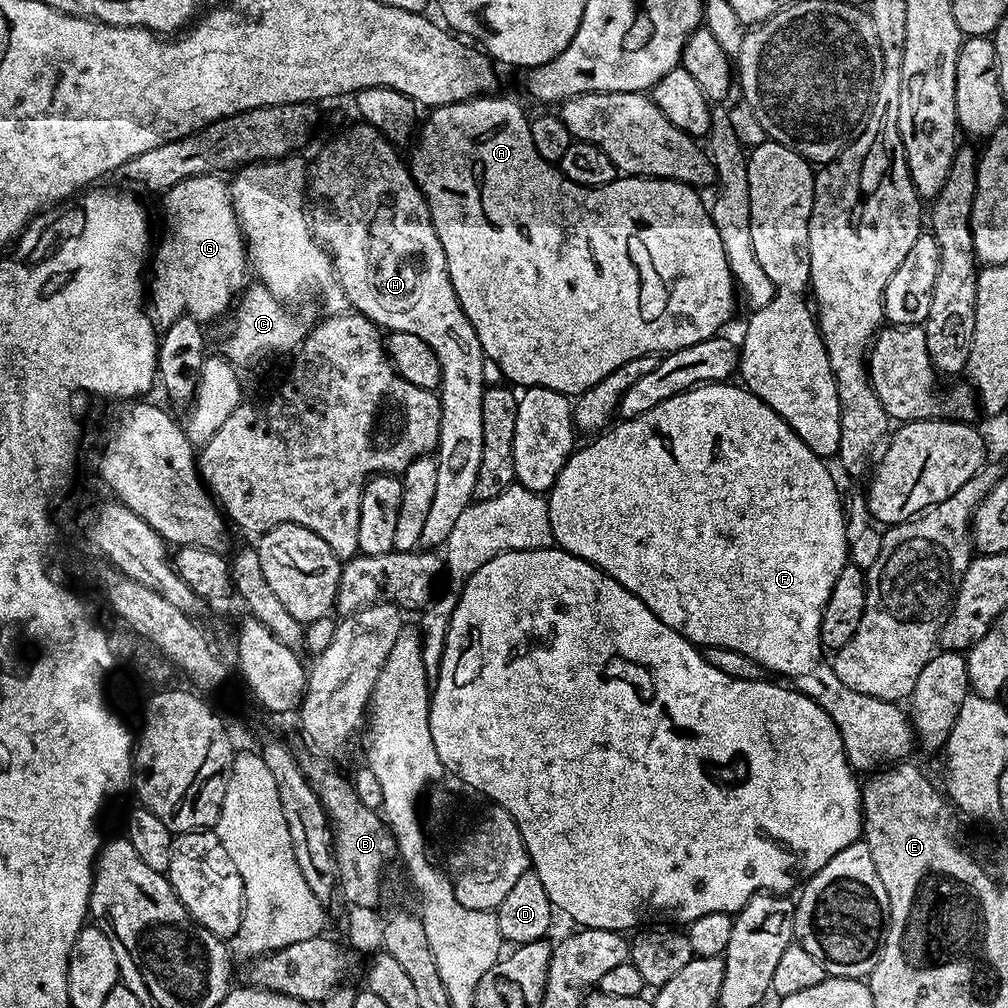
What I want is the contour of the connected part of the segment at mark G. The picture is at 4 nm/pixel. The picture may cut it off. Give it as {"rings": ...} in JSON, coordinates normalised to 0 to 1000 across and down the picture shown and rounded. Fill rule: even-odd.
{"rings":[[[212,173],[187,175],[168,187],[161,198],[165,222],[170,226],[168,258],[157,258],[152,266],[150,263],[145,300],[148,316],[157,329],[162,329],[185,309],[204,323],[229,307],[248,276],[245,243],[230,206],[225,180]]]}

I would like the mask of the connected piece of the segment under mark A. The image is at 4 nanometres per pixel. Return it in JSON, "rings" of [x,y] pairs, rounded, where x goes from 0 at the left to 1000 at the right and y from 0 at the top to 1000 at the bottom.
{"rings":[[[492,94],[469,95],[466,99],[428,108],[416,124],[407,170],[425,202],[456,307],[470,323],[481,354],[496,364],[497,374],[501,378],[509,377],[504,378],[509,382],[545,385],[570,395],[629,355],[662,351],[709,334],[715,328],[713,325],[725,315],[726,309],[732,306],[732,291],[703,207],[694,199],[695,191],[675,179],[652,179],[642,175],[619,175],[596,187],[573,185],[563,179],[551,162],[538,158],[534,149],[530,149],[526,141],[526,119],[523,114],[520,116],[519,105],[504,95]]]}

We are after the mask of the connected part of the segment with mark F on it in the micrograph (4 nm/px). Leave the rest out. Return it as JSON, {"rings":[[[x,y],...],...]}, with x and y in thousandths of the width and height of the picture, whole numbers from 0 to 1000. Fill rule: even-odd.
{"rings":[[[726,379],[717,380],[703,380],[692,381],[689,385],[682,386],[677,390],[673,390],[667,395],[661,395],[660,398],[654,399],[653,403],[649,403],[647,407],[641,407],[636,413],[625,415],[624,417],[615,417],[608,420],[602,427],[594,430],[590,435],[584,438],[580,444],[572,443],[564,452],[563,457],[558,462],[558,466],[554,470],[554,474],[550,478],[547,488],[543,489],[542,495],[544,498],[544,509],[546,510],[546,526],[548,527],[549,537],[560,547],[569,550],[573,554],[577,554],[581,558],[585,558],[591,563],[595,563],[602,571],[609,573],[621,585],[625,585],[634,593],[647,608],[653,612],[657,617],[661,617],[661,621],[665,621],[673,629],[677,629],[682,635],[686,635],[691,641],[698,643],[719,643],[720,645],[732,645],[732,649],[740,649],[740,653],[744,653],[750,659],[754,660],[755,664],[766,667],[771,667],[774,671],[783,671],[785,678],[789,680],[793,686],[797,687],[799,690],[803,690],[805,694],[810,694],[815,700],[815,704],[819,704],[819,708],[823,708],[823,712],[828,716],[829,722],[833,726],[838,739],[838,746],[841,749],[842,757],[846,763],[854,764],[853,762],[861,762],[860,764],[872,764],[880,759],[890,756],[897,756],[902,753],[901,750],[905,746],[905,734],[907,738],[907,718],[903,713],[902,707],[897,706],[892,697],[881,696],[875,700],[875,696],[871,692],[863,692],[859,688],[851,688],[847,685],[843,685],[843,681],[839,681],[839,677],[835,677],[835,673],[831,673],[831,669],[827,669],[824,658],[820,654],[813,655],[819,650],[819,644],[813,637],[813,622],[815,621],[815,609],[819,605],[819,597],[823,593],[823,587],[827,585],[827,579],[831,577],[831,571],[835,569],[837,561],[842,559],[841,554],[841,537],[843,535],[842,525],[837,525],[837,504],[833,501],[833,488],[829,485],[829,476],[825,473],[825,468],[820,464],[818,457],[808,448],[789,430],[784,422],[781,421],[768,407],[754,397],[746,389],[738,383],[731,383],[729,385]]]}

